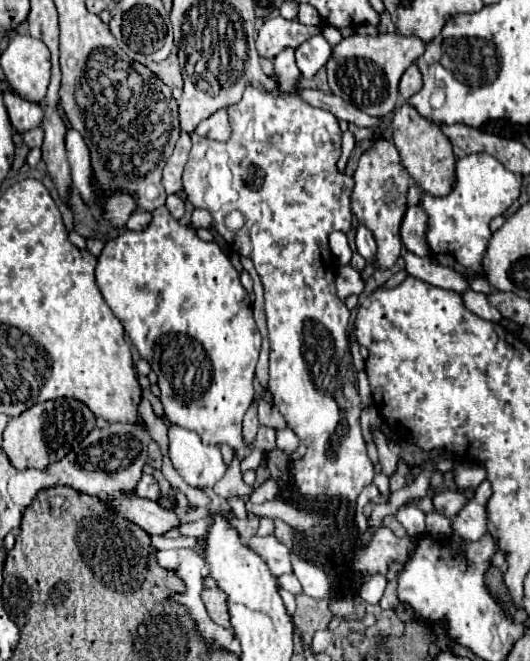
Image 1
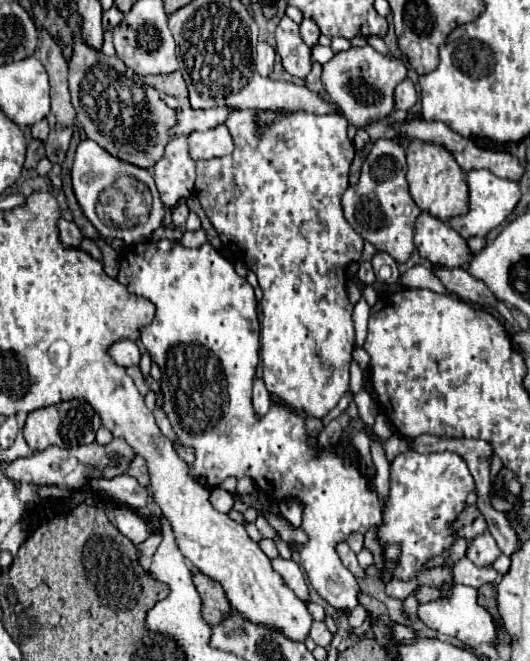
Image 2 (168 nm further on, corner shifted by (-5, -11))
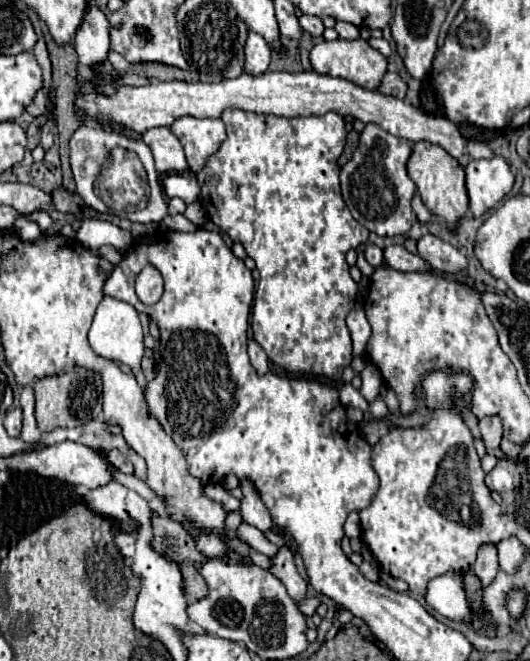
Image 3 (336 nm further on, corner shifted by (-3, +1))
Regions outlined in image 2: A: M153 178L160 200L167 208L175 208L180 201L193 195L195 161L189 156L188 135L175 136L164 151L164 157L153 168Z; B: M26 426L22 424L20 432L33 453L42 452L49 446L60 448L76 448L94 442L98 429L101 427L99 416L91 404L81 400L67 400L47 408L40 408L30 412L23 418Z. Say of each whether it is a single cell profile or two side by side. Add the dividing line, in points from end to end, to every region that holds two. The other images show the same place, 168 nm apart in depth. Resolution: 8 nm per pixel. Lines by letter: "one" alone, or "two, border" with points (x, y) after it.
A: one
B: one

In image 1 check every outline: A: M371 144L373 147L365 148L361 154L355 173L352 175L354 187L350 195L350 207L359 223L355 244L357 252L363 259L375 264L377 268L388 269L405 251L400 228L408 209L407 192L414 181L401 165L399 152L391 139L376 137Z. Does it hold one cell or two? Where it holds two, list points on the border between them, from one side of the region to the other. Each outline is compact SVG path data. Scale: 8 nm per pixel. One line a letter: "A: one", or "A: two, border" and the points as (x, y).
A: two, border (359, 225), (361, 224), (372, 235), (376, 243), (375, 264)

